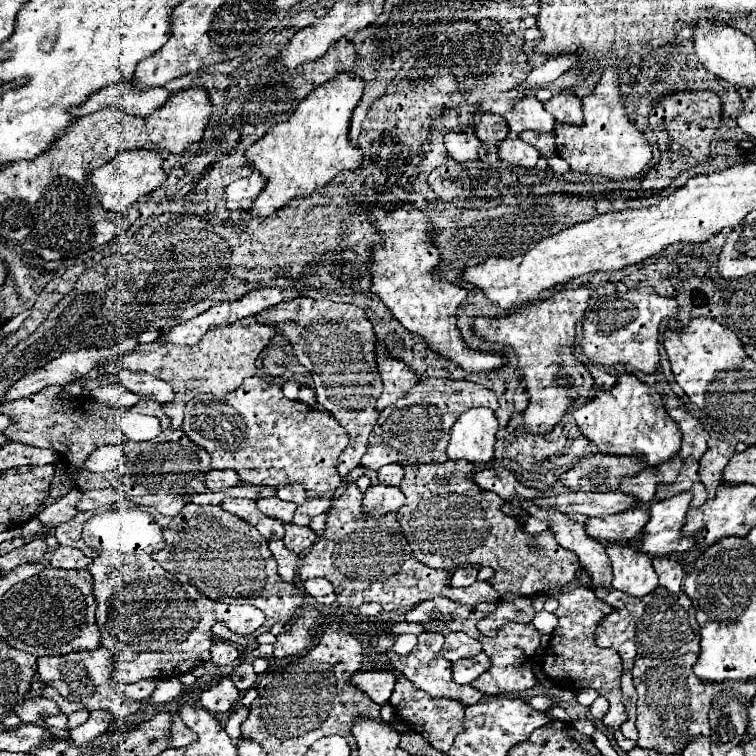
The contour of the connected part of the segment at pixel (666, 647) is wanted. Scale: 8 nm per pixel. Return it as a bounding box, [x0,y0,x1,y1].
[596,586,700,740]

